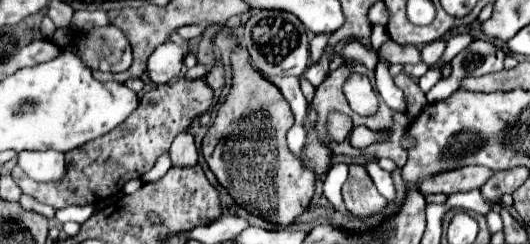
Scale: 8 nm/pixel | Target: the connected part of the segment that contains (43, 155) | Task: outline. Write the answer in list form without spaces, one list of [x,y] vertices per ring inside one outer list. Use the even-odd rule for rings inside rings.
[[[20,151],[18,167],[34,181],[56,181],[66,173],[64,153],[56,151]]]

